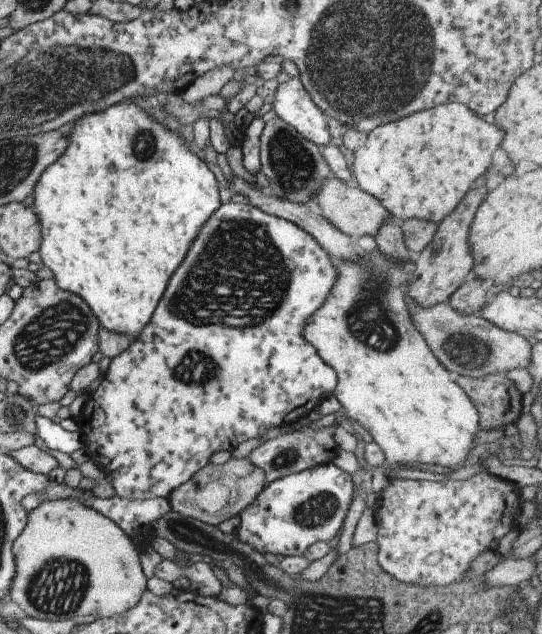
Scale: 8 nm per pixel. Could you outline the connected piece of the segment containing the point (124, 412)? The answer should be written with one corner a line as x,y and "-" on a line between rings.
226,202
217,207
200,227
200,232
191,242
182,262
177,264
176,270
169,276
148,324
140,329
135,339
130,338
128,346
119,355
111,358
107,369
101,374
101,382
93,392
85,395
80,412
74,418
88,459
105,473
112,494
130,500
168,498
176,487
208,463
207,459
214,451
231,452
242,441
259,437
273,427
293,425
315,410
319,401
332,393
336,375
331,367
321,361
316,349
307,343
302,331
308,317
324,302
333,282
336,282
336,269
327,253
294,223
267,215
249,204

